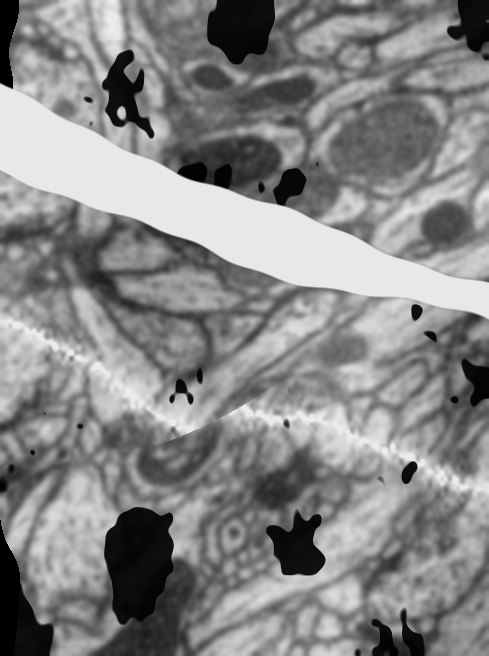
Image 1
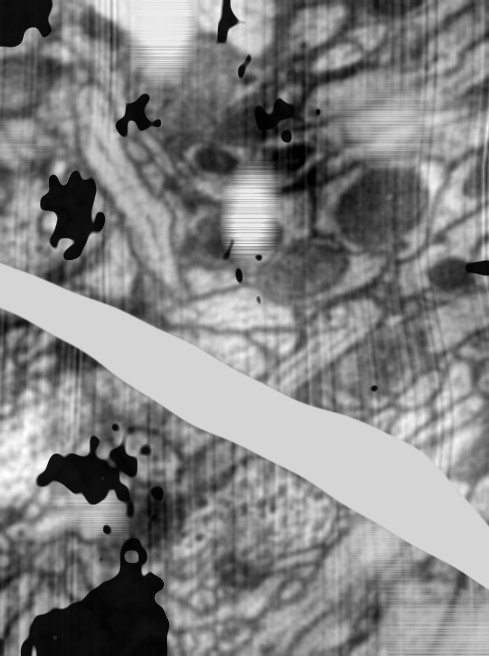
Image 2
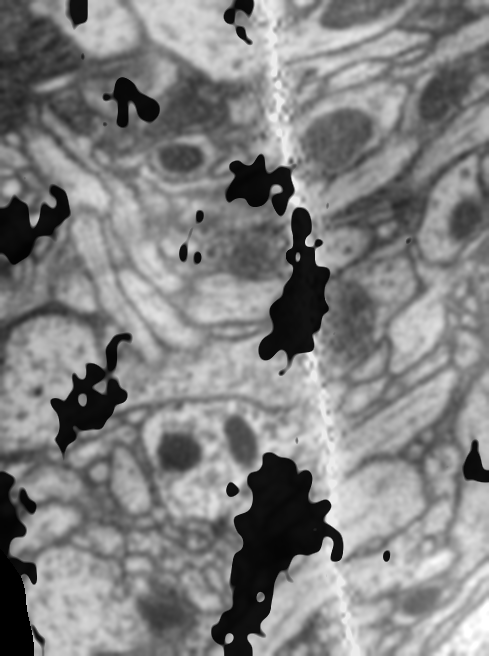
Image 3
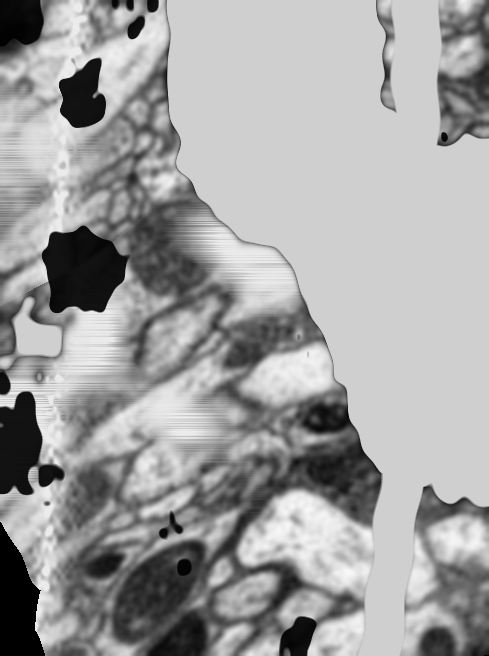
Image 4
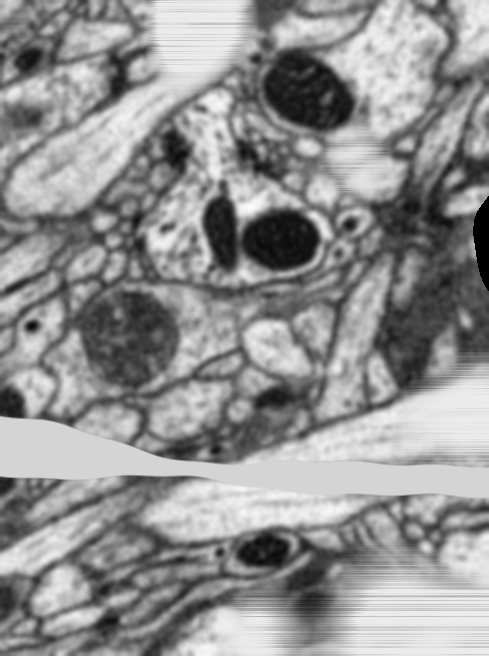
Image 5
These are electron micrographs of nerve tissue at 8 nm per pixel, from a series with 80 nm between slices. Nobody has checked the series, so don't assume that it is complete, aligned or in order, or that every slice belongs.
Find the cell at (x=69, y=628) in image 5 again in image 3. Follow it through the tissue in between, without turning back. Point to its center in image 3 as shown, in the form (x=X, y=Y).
(x=359, y=74)

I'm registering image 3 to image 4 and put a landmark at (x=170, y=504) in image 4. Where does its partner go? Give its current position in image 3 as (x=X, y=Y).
(x=366, y=69)

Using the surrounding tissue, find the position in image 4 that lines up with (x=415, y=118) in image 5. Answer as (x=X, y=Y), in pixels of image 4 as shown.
(x=467, y=4)

